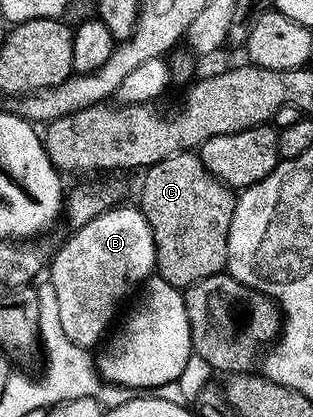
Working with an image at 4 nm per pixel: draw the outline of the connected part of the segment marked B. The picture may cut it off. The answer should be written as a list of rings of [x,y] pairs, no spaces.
[[[115,205],[94,221],[75,228],[60,252],[51,256],[50,280],[57,293],[59,320],[74,345],[92,349],[96,342],[99,344],[109,334],[108,326],[120,302],[156,271],[156,246],[150,225],[139,206],[124,206]]]

